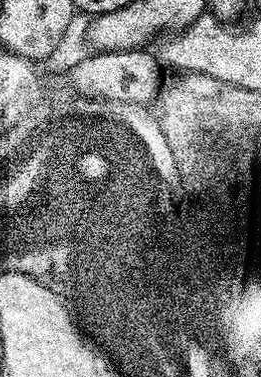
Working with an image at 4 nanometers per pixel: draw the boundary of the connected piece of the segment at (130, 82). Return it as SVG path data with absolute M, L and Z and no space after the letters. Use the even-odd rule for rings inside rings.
M146 49L113 50L110 52L92 53L92 58L83 58L69 71L72 88L83 93L87 98L106 100L118 104L151 104L161 89L159 82L158 57L146 54ZM108 98L108 99L107 99Z

